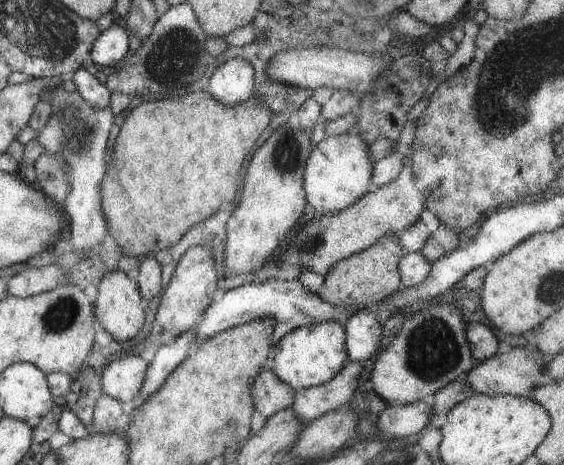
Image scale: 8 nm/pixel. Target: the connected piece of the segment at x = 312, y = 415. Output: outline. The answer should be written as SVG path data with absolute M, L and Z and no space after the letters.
M349 361L330 380L297 389L290 406L293 414L302 424L306 424L350 402L354 391L361 388L358 374L362 367L361 361Z

